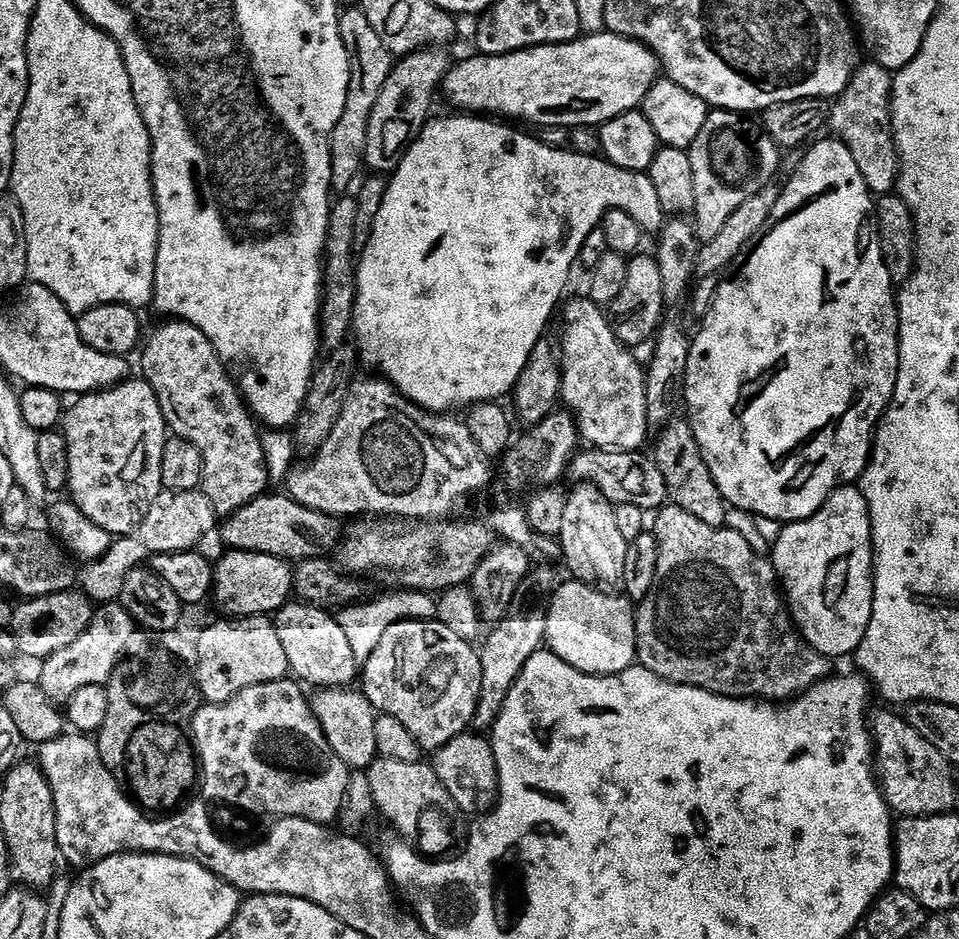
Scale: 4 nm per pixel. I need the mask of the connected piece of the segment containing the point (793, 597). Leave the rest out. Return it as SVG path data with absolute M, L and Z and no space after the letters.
M841 486L829 496L828 501L813 516L805 520L785 523L781 528L784 529L781 530L780 537L777 538L776 545L772 548L770 563L776 571L776 578L782 589L782 596L786 601L786 608L791 615L792 623L796 625L804 643L812 647L813 652L825 658L833 658L832 656L851 657L855 653L856 647L862 642L864 631L867 630L872 617L872 520L868 514L868 503L864 493L856 486Z

